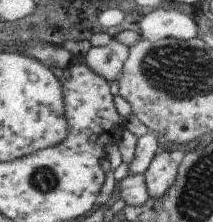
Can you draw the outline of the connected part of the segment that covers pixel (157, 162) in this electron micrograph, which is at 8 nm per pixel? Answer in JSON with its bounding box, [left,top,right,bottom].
[144,149,176,200]

